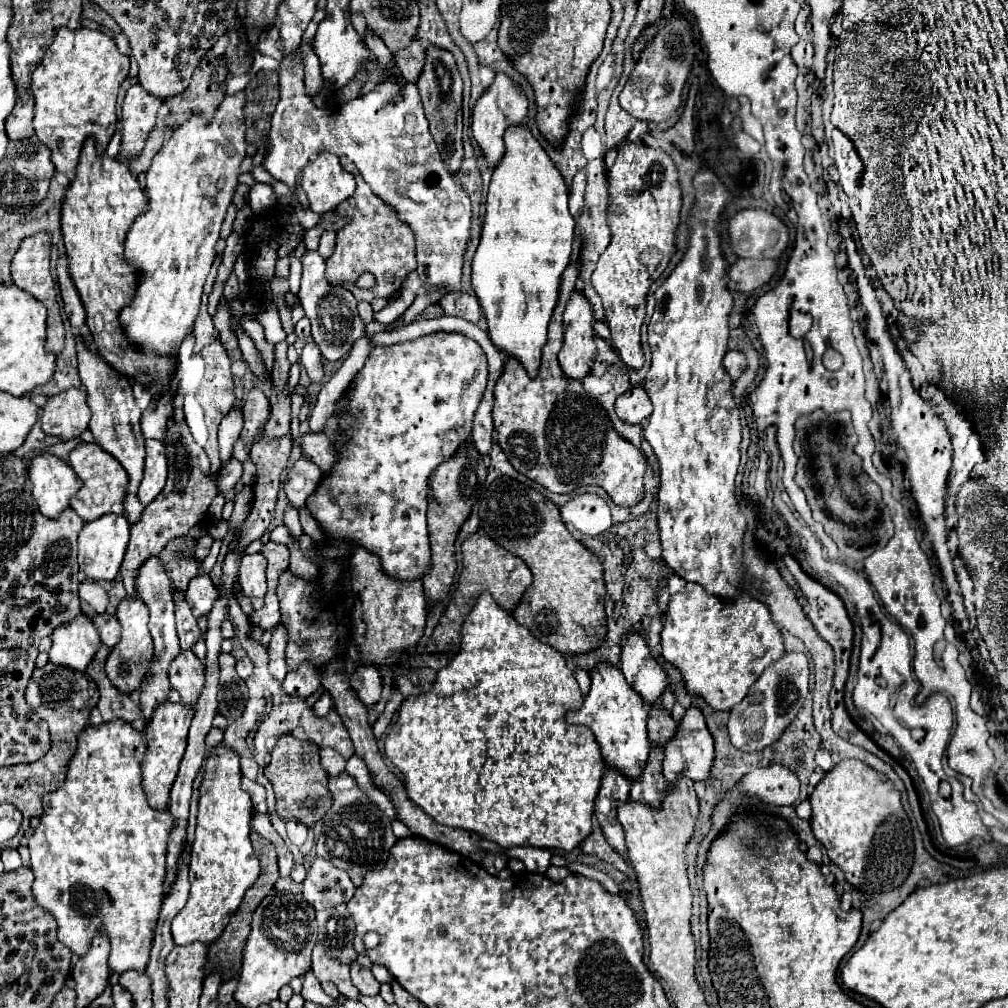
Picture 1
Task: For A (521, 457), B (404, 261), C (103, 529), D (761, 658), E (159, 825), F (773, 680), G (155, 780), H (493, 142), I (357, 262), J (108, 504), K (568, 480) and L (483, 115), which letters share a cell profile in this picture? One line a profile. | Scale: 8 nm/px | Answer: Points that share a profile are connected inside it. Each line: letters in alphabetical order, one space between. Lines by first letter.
A K
B I
C
D
E
F
G
H L
J

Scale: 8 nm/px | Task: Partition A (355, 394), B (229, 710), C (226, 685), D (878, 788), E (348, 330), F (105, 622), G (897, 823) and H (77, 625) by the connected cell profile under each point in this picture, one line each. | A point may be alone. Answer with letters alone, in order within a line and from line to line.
A
B C
D G
E
F
H

